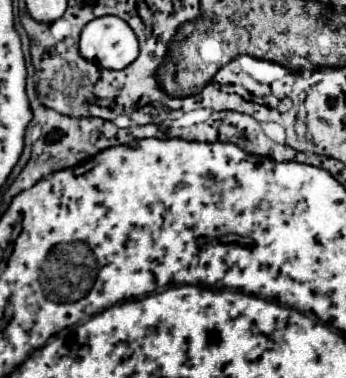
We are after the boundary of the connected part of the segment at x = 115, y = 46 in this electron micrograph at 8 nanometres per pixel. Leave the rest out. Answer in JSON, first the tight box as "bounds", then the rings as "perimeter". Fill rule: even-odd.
{"bounds":[80,16,138,70],"perimeter":[[[100,16],[82,30],[80,54],[102,68],[122,70],[138,58],[138,38],[122,18]]]}

